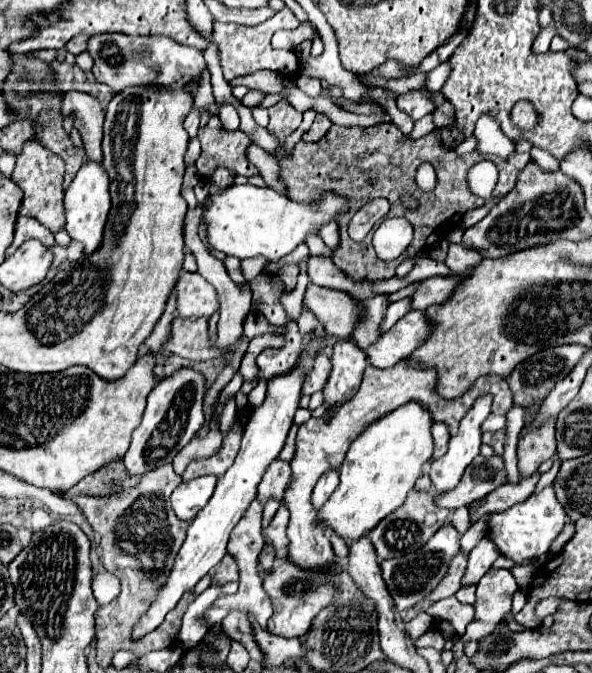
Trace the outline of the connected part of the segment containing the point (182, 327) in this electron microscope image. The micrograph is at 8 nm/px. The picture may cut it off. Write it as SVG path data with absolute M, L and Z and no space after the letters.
M176 317L172 321L172 331L164 347L170 353L196 361L206 361L220 355L218 347L210 345L208 341L208 319L204 317L198 319Z

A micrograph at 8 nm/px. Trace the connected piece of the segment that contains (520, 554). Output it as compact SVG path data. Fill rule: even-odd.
M550 485L550 487L542 489L538 495L530 495L526 501L514 505L502 513L492 515L488 531L502 555L512 559L514 563L522 563L530 557L546 555L550 545L554 543L554 539L564 529L566 521L568 521L568 513L566 513L564 505L556 499L554 487Z

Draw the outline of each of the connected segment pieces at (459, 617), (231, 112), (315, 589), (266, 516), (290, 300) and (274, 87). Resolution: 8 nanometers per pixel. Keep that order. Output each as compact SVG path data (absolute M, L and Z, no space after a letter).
M446 597L428 607L432 617L442 617L452 621L458 635L462 635L470 621L474 621L474 607L468 603L460 603L456 597Z
M227 105L220 109L219 118L225 129L235 130L239 128L240 118L233 105Z
M284 561L282 565L274 567L274 571L264 579L264 591L268 593L274 615L270 617L270 633L282 637L302 637L308 633L310 623L326 605L334 603L338 595L338 585L334 583L336 571L334 569L306 569L298 567L292 561Z
M270 499L270 501L266 503L262 515L262 530L264 530L269 525L272 517L279 509L279 506L280 506L280 502L276 501L275 499Z
M308 255L308 257L299 265L300 281L298 281L298 285L296 285L292 291L288 291L286 287L282 287L282 293L280 293L280 302L285 311L290 313L292 319L298 319L298 315L300 315L301 312L304 291L306 291L308 285L308 275L306 275L306 273L308 273L307 262L309 257L310 255Z
M260 70L250 75L235 78L229 84L231 88L244 85L268 94L277 94L283 88L283 77L277 72Z

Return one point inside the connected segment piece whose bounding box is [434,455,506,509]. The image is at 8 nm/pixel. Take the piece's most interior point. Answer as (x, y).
(482, 476)

